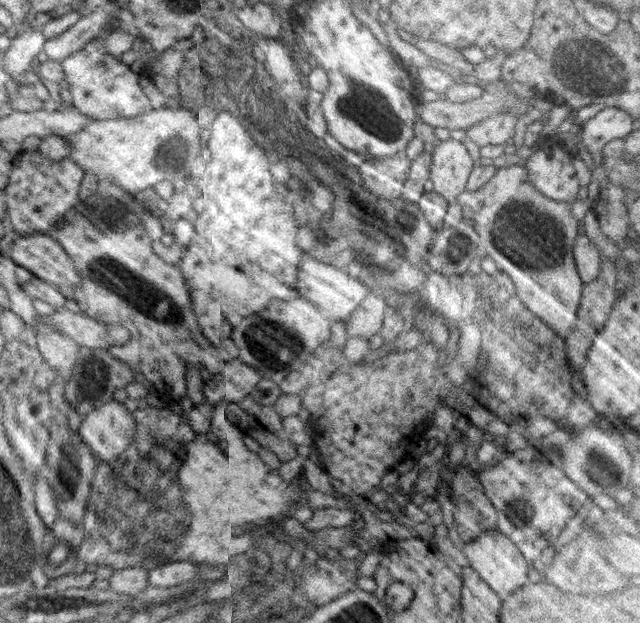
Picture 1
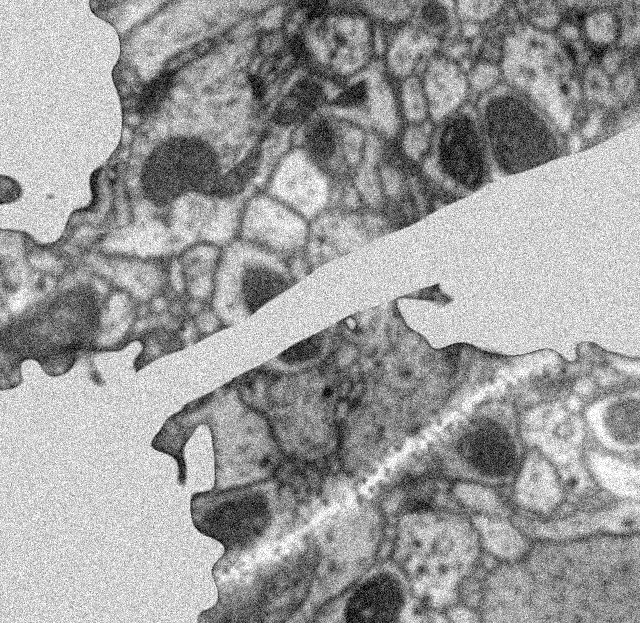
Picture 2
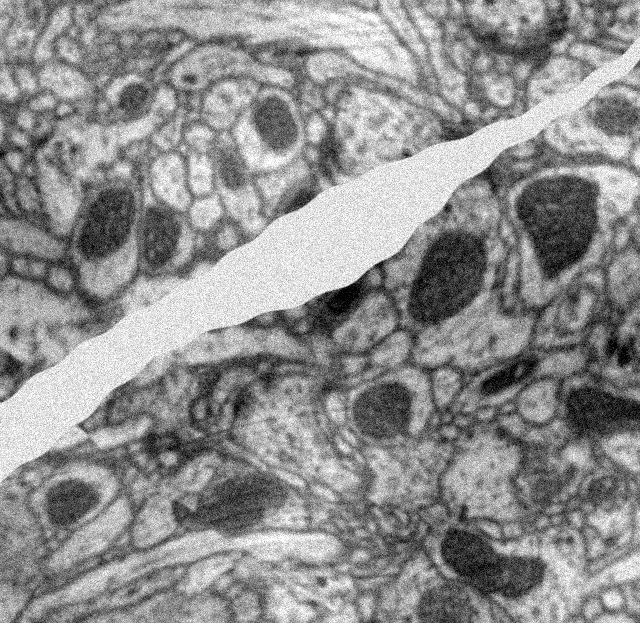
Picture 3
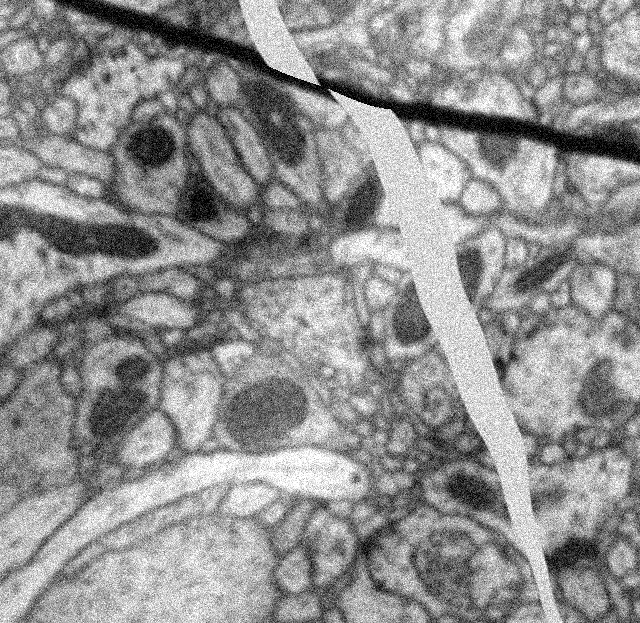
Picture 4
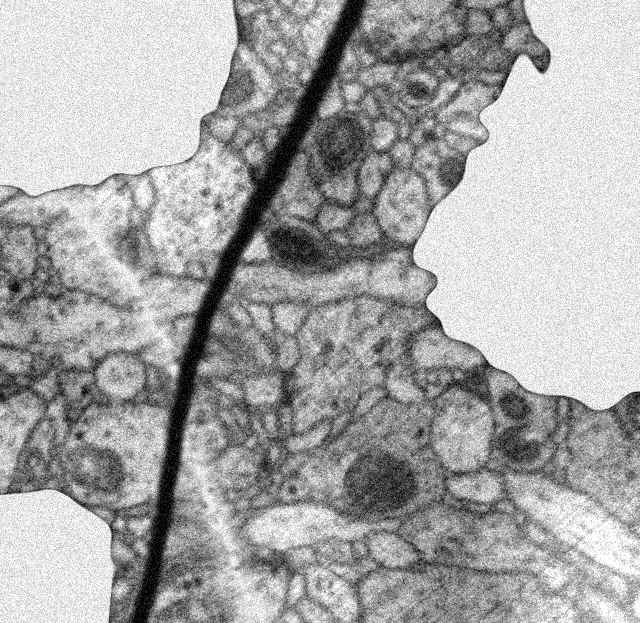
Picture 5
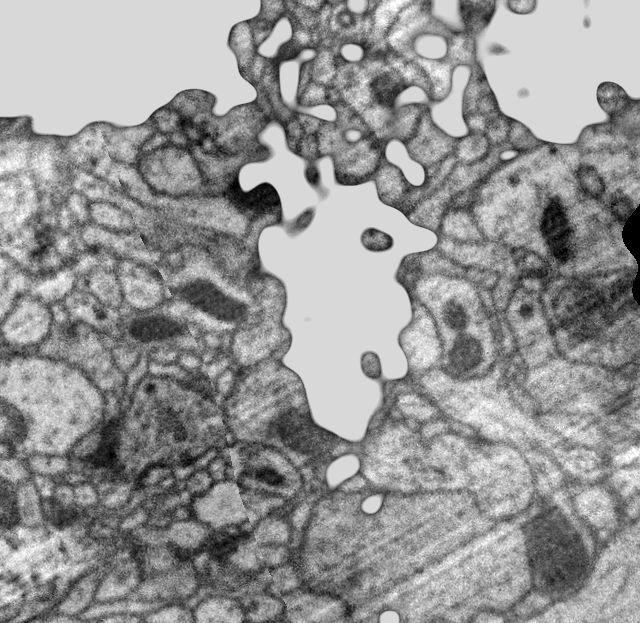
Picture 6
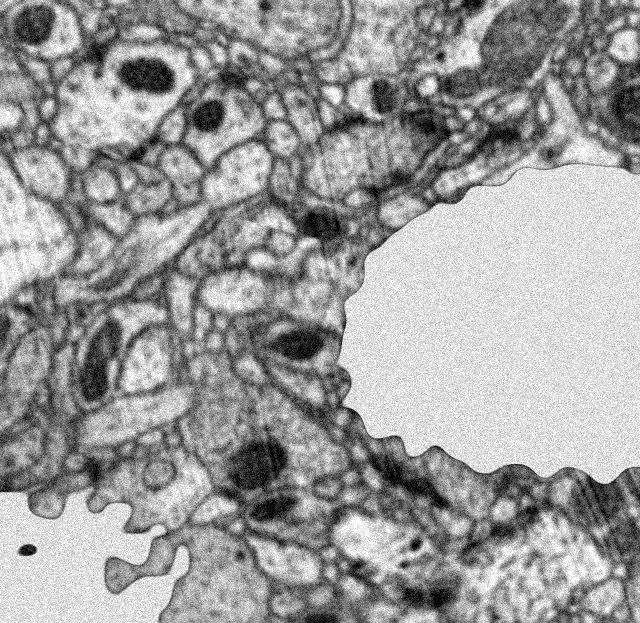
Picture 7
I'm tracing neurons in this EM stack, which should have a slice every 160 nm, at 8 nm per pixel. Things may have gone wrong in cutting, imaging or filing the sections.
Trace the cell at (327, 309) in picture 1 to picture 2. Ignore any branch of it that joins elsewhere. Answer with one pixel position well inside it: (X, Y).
(296, 180)

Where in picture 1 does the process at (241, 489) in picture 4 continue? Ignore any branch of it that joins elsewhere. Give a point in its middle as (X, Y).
(481, 608)

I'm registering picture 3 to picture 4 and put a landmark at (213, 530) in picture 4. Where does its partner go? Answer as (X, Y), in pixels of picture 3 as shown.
(189, 594)

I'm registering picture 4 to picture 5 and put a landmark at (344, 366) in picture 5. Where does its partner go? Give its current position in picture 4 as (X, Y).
(320, 325)

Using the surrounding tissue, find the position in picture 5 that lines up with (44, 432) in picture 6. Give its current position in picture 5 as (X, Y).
(119, 478)

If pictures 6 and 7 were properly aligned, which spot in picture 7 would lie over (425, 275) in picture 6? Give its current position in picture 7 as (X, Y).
(135, 304)

